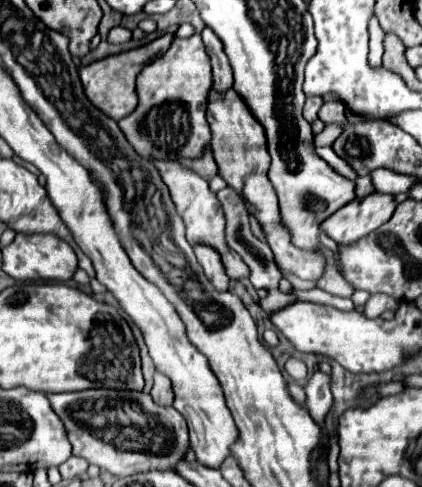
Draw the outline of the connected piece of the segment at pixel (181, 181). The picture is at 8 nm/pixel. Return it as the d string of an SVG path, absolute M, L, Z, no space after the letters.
M152 161L152 163L156 165L156 169L160 171L162 181L170 189L170 195L172 195L172 201L174 201L174 205L178 209L178 215L182 217L182 221L186 225L186 237L188 237L188 241L192 245L194 243L206 243L206 245L214 247L222 255L222 263L226 267L226 273L232 279L242 279L244 273L250 273L248 265L226 243L226 237L224 237L224 223L226 223L224 211L222 211L220 201L216 199L216 195L210 191L208 181L204 181L198 173L190 171L188 167L180 165L178 161Z

